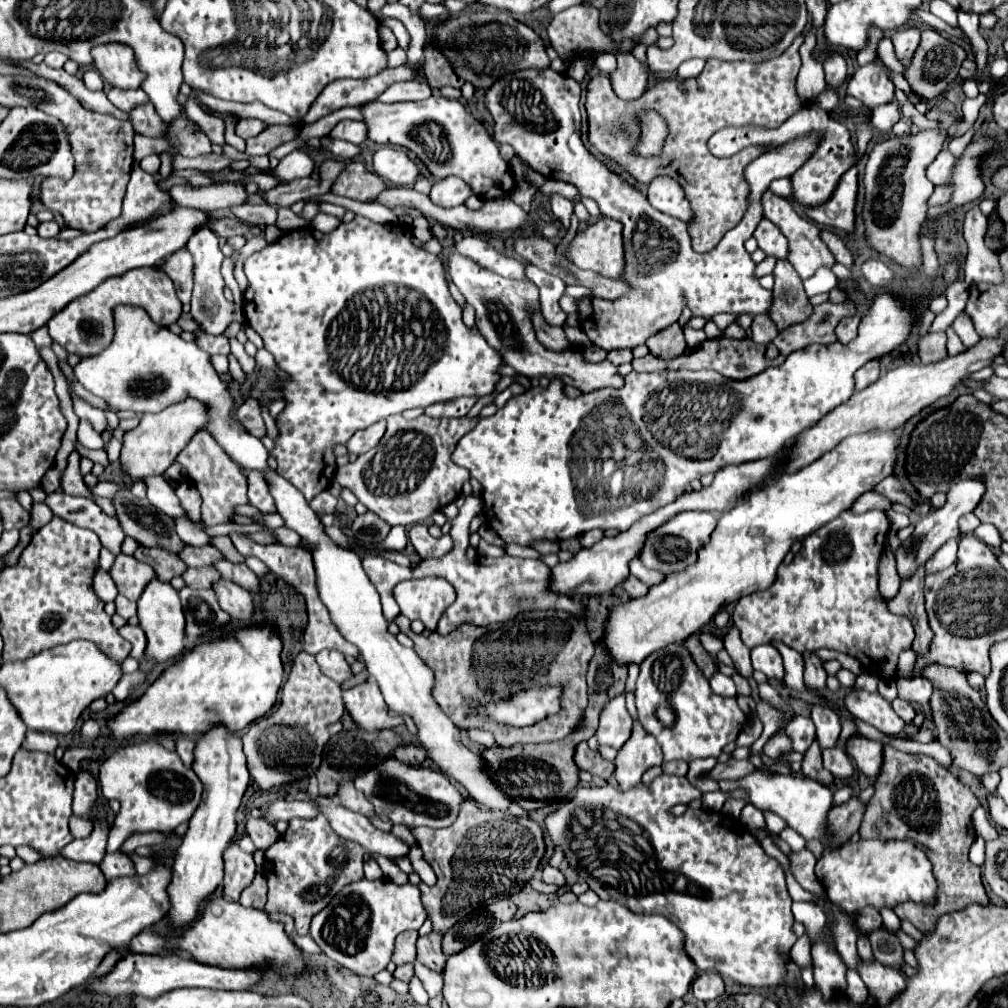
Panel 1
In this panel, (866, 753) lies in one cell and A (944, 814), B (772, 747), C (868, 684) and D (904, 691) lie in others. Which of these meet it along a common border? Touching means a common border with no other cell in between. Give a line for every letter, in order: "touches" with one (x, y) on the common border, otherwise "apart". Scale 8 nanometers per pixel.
A: touches (882, 764)
B: apart
C: apart
D: apart

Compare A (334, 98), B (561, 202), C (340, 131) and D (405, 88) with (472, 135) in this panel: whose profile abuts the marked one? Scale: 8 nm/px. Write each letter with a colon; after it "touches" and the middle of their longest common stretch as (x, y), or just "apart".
A: touches (367, 102)
B: apart
C: touches (367, 127)
D: touches (404, 100)

